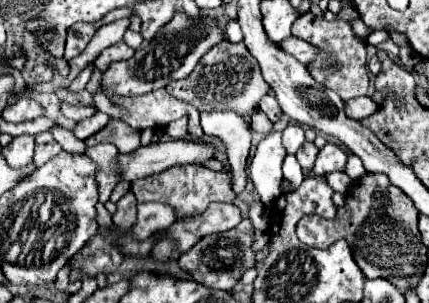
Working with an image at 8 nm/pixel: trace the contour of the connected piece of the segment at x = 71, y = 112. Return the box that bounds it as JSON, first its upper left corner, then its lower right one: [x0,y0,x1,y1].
[60,102,96,122]

